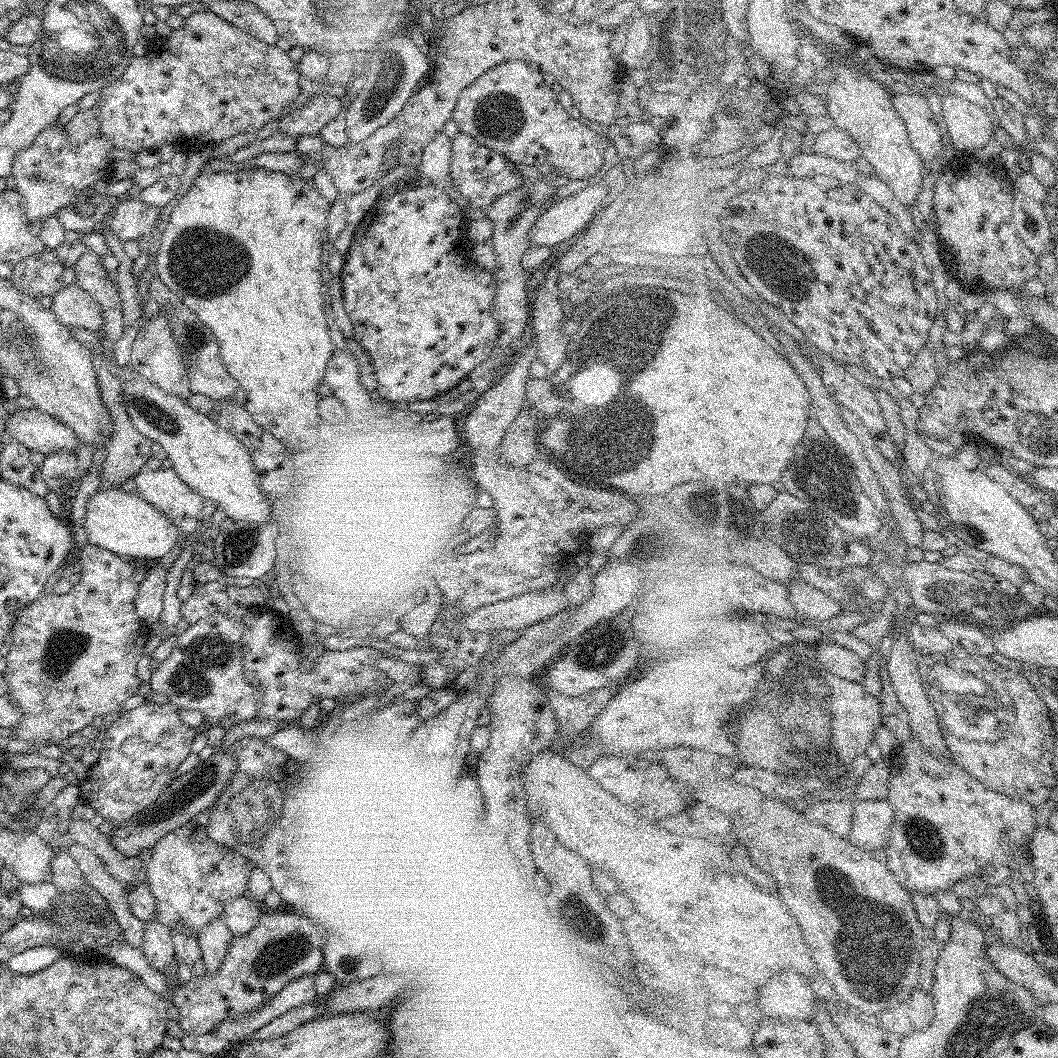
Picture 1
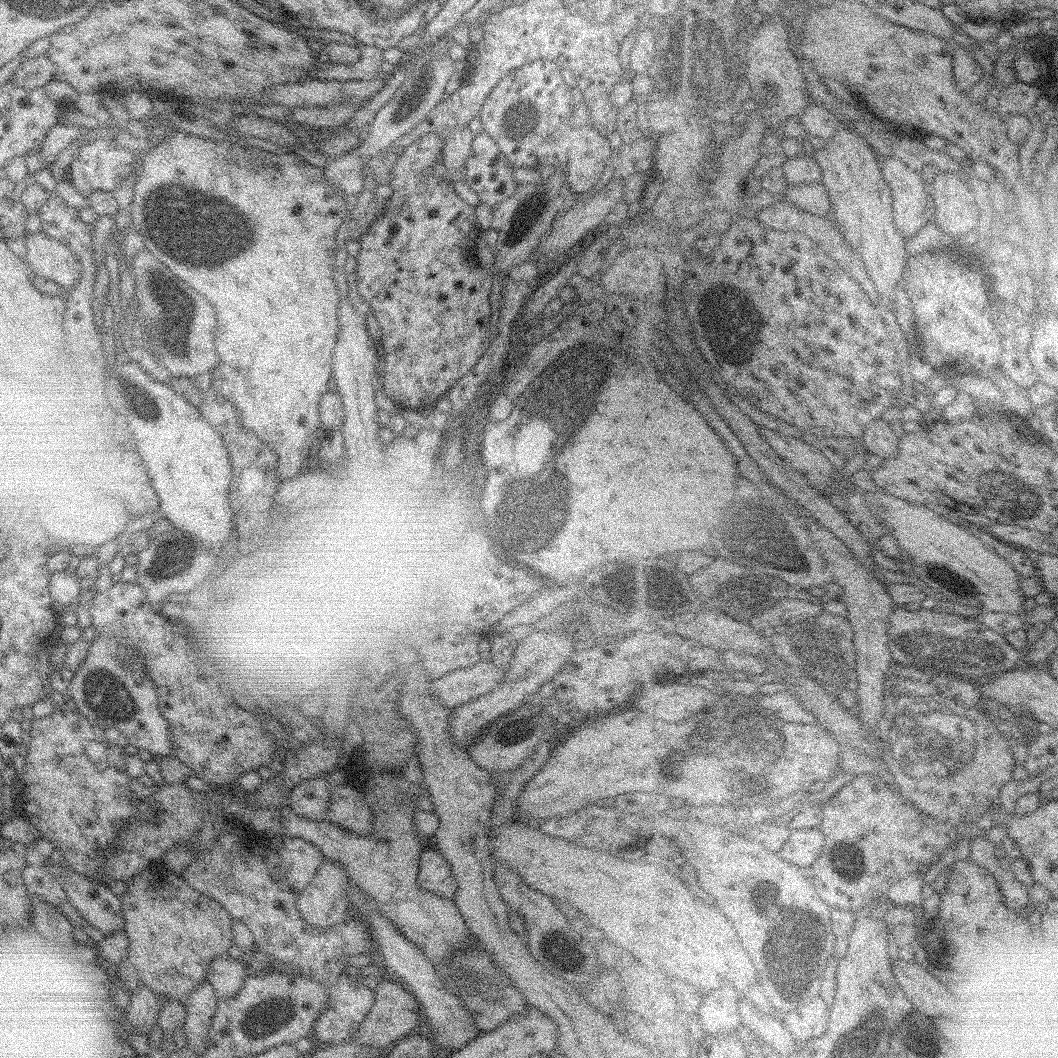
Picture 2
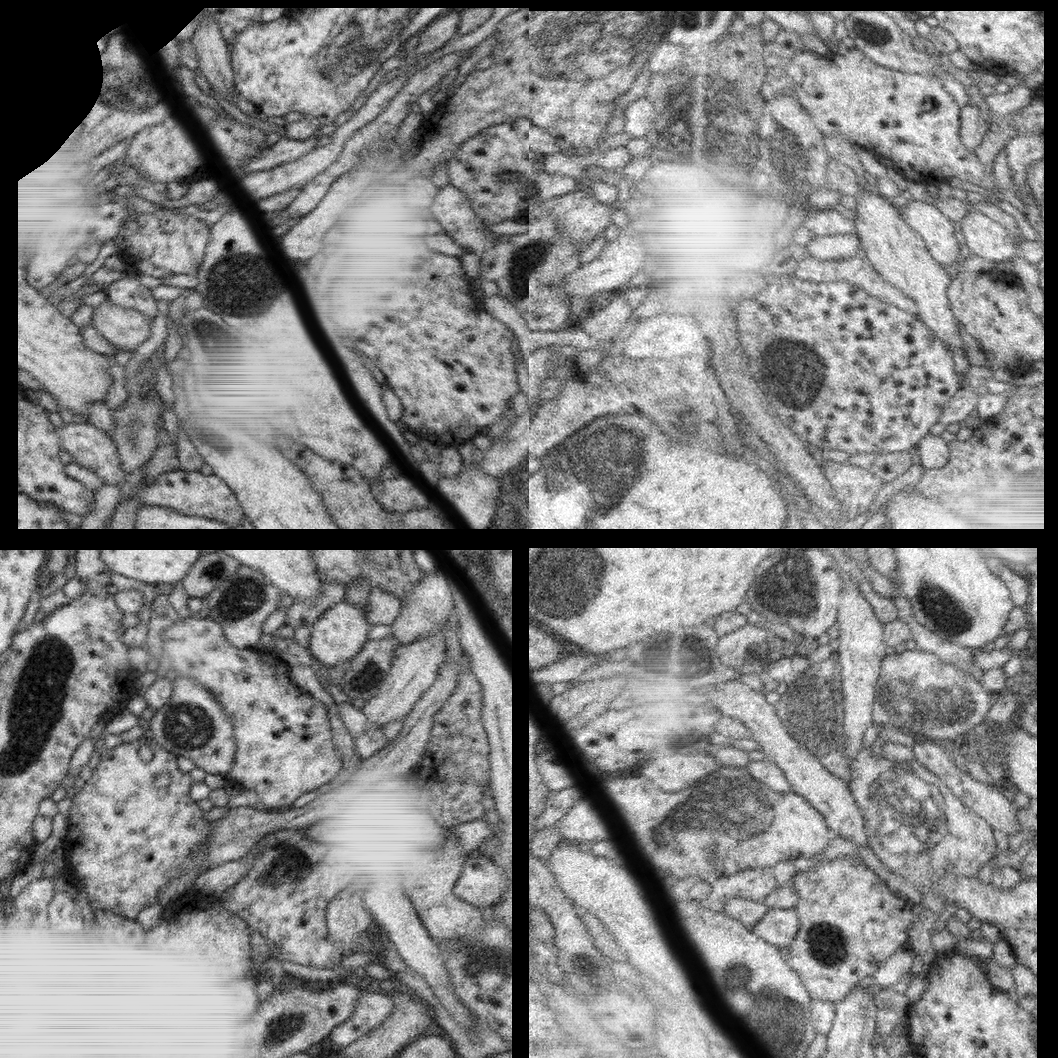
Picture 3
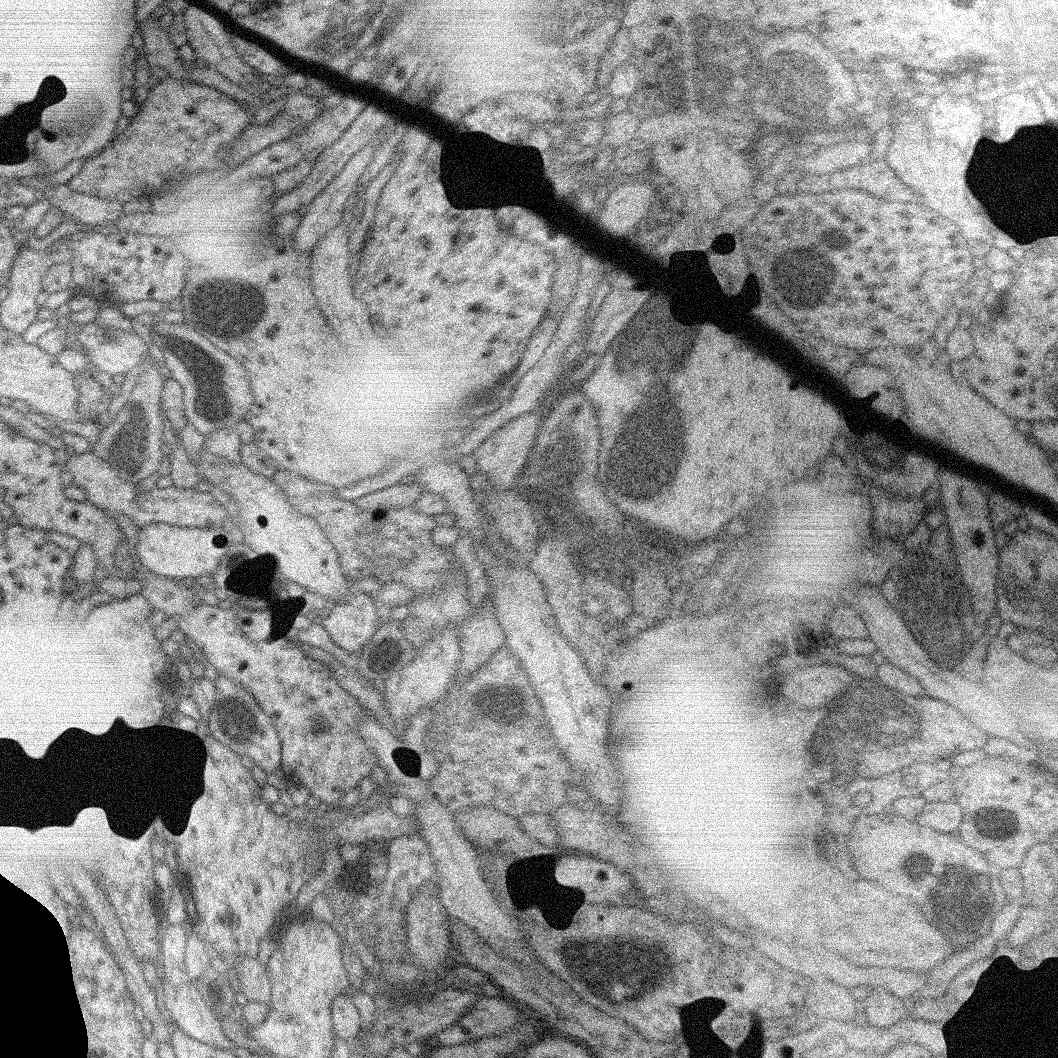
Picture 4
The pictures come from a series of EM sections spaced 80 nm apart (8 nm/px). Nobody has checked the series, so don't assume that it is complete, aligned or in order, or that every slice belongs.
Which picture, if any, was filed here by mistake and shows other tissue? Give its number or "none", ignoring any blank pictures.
none

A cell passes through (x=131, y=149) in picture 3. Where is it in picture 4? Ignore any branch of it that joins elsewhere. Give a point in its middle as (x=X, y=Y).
(x=184, y=131)

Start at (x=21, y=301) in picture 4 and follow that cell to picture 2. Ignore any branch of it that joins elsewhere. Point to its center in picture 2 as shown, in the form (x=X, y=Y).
(x=9, y=121)

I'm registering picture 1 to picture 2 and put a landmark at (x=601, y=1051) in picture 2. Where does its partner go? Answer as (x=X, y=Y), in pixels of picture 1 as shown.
(x=625, y=1026)

